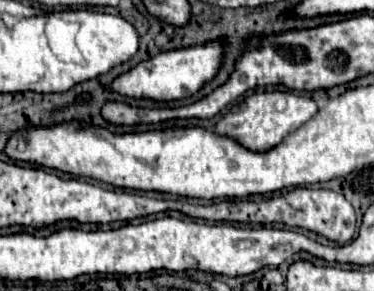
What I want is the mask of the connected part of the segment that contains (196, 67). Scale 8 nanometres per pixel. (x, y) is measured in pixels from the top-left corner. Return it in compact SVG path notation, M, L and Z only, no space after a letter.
M213 41L207 45L199 45L199 47L165 51L165 53L155 55L149 61L139 63L125 75L117 77L109 85L109 89L117 91L117 93L125 93L127 97L135 97L135 99L145 97L145 99L155 99L155 101L173 101L173 99L191 97L193 93L197 93L201 89L201 85L205 81L211 81L217 75L221 59L223 59L223 43L221 41Z

